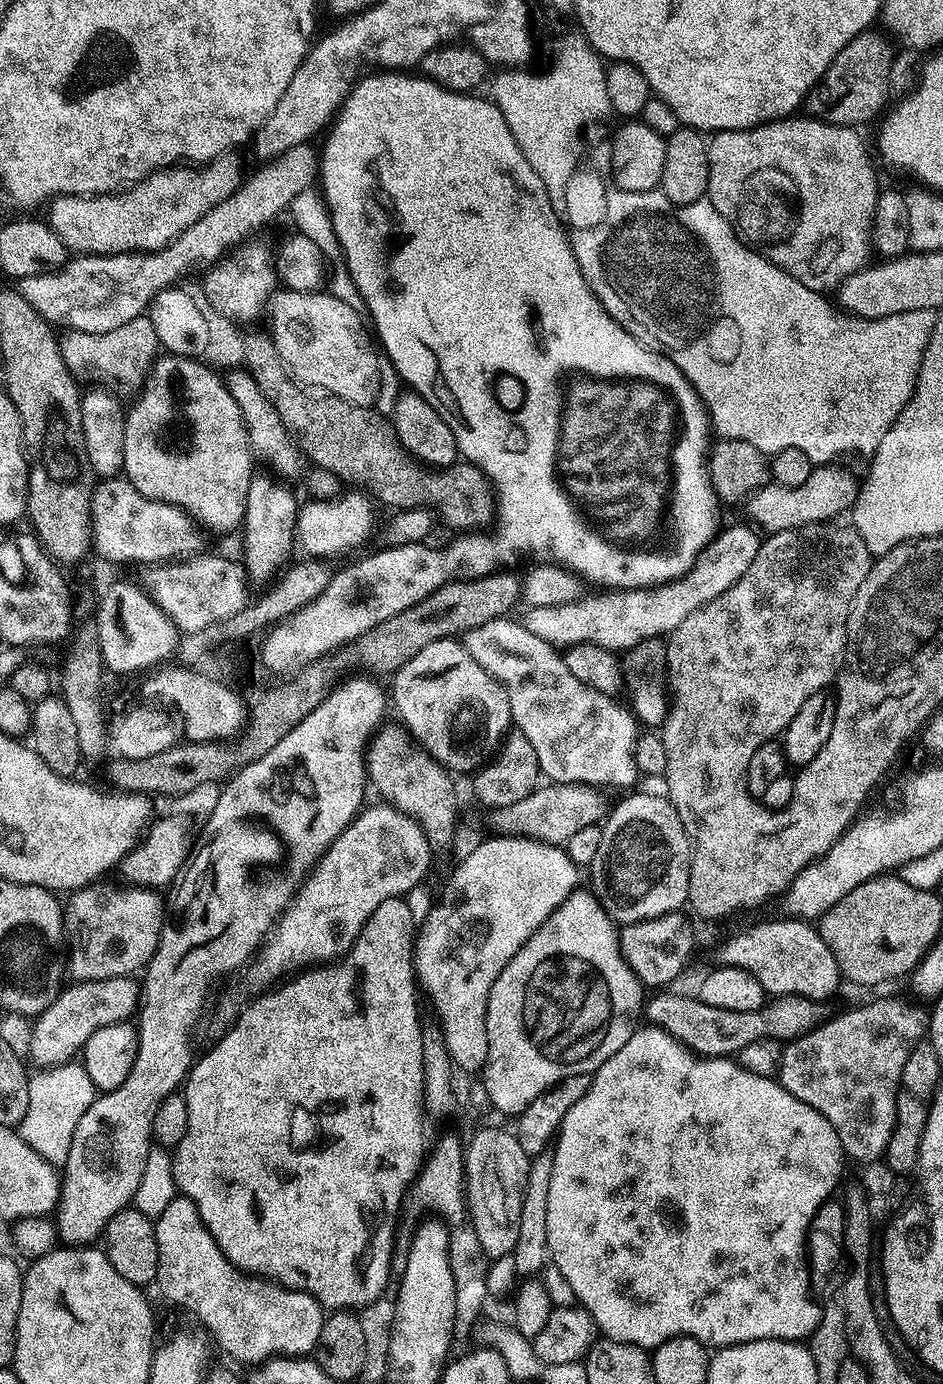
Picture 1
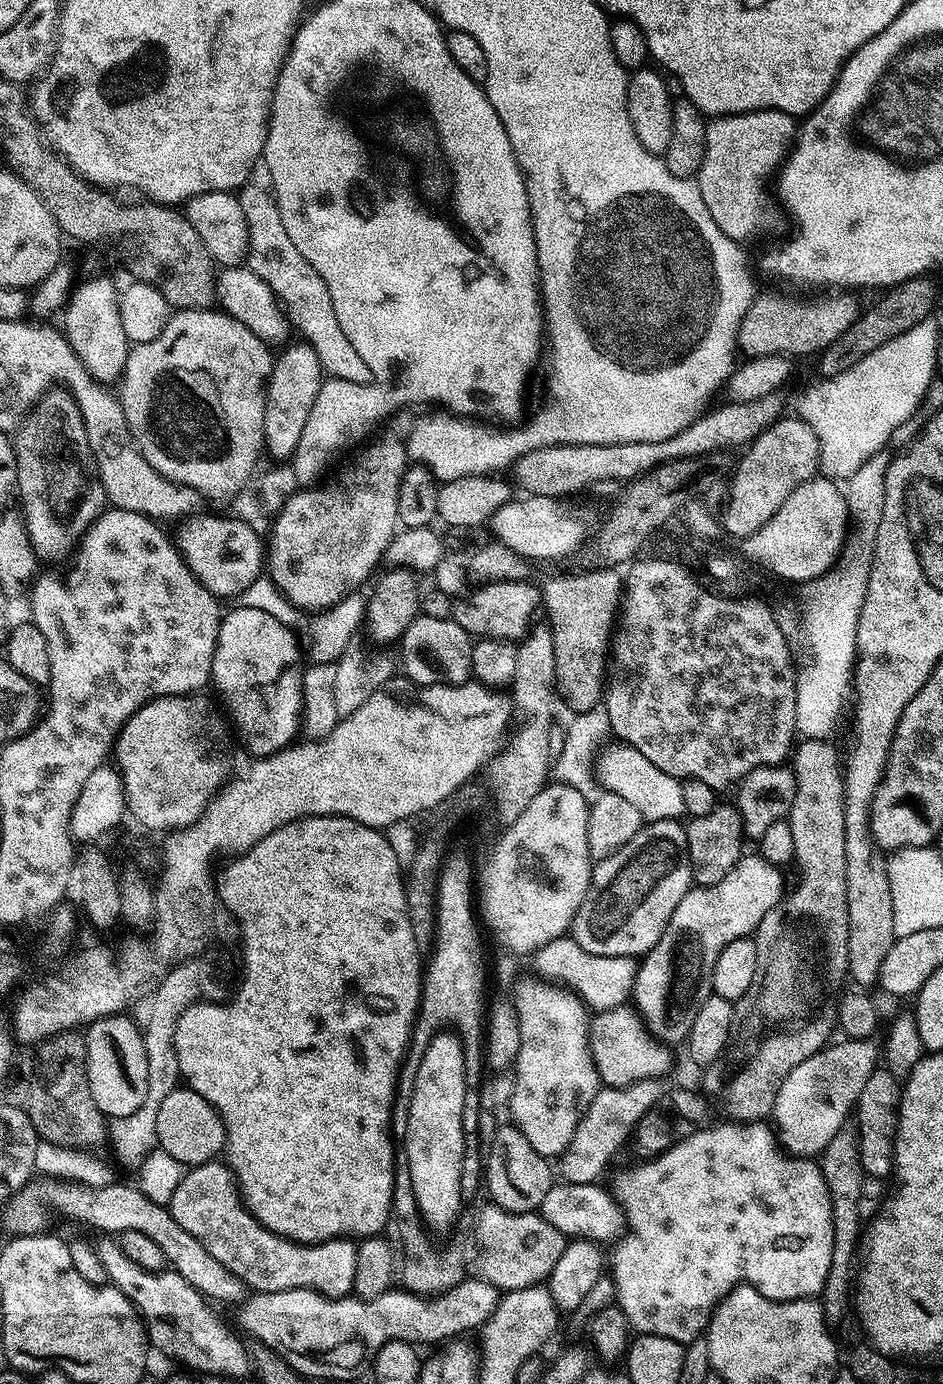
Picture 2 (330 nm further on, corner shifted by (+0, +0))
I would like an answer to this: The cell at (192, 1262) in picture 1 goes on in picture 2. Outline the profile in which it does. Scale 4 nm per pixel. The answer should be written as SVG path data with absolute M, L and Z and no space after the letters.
M227 1163L197 1164L185 1171L178 1190L174 1190L170 1211L182 1230L194 1234L253 1293L309 1288L324 1296L339 1298L354 1289L356 1244L351 1239L298 1244L264 1228L244 1207L236 1178Z

